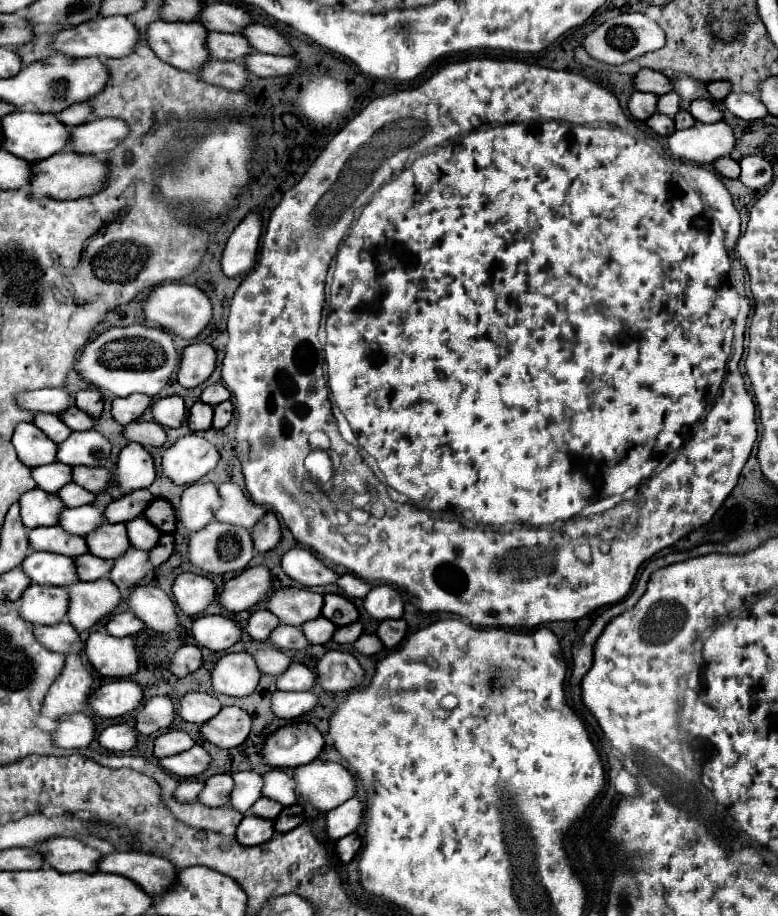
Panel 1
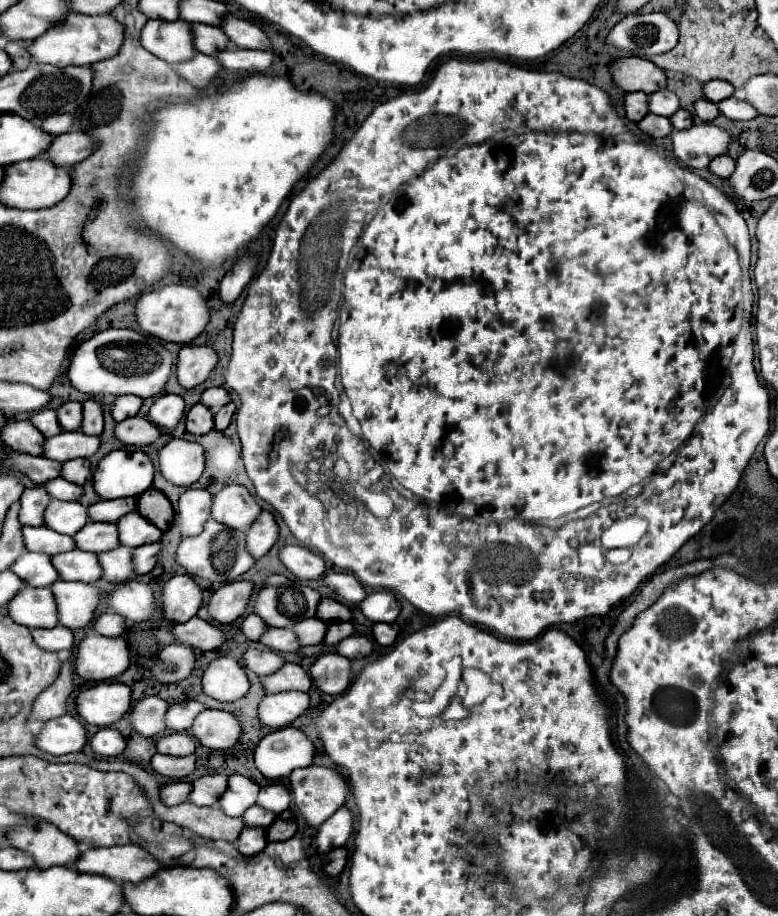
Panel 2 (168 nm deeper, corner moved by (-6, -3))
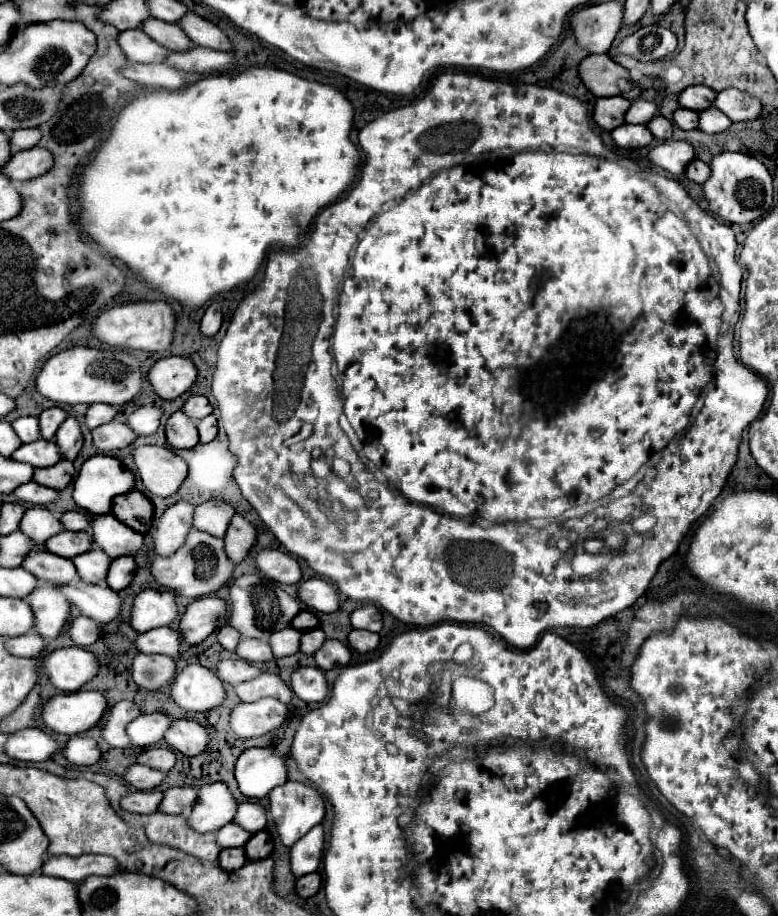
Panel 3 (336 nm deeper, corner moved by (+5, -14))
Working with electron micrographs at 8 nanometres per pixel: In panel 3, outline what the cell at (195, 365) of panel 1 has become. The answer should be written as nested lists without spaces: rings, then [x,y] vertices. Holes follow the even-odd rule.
[[[167,356],[153,364],[149,370],[149,382],[157,396],[173,400],[187,392],[197,378],[197,368],[189,358]]]

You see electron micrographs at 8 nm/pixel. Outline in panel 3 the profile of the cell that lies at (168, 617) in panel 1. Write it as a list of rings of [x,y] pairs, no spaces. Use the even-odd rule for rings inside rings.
[[[77,580],[59,590],[65,594],[65,598],[69,598],[71,604],[81,610],[83,616],[99,624],[107,624],[121,614],[123,600],[107,586],[85,586],[85,582]]]

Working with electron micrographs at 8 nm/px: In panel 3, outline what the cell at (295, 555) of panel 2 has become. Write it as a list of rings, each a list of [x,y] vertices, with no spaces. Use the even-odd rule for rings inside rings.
[[[261,550],[257,554],[257,568],[275,582],[281,584],[297,584],[301,580],[301,568],[295,558],[281,550]]]

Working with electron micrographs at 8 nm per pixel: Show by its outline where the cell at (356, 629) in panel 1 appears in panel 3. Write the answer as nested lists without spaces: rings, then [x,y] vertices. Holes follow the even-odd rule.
[[[317,628],[317,630],[307,630],[307,632],[303,632],[301,648],[299,648],[299,650],[301,650],[303,654],[315,654],[315,650],[319,650],[325,640],[327,640],[327,636],[325,636],[325,632],[323,632],[321,628]]]

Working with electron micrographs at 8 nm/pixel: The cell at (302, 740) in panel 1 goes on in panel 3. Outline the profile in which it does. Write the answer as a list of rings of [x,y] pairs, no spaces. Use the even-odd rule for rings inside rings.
[[[249,748],[235,766],[239,790],[249,798],[263,798],[287,780],[287,766],[275,748]]]

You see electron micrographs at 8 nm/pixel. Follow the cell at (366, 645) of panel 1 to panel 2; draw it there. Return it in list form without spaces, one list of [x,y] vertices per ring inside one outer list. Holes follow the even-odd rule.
[[[350,635],[348,639],[342,639],[340,645],[336,645],[338,653],[346,659],[360,659],[372,653],[372,641],[362,635]]]

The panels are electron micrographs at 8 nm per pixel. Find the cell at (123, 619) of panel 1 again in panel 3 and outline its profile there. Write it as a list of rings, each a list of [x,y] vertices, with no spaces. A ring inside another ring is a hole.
[[[79,616],[71,622],[69,626],[69,636],[73,642],[85,642],[85,644],[77,644],[77,646],[91,646],[93,642],[99,640],[101,636],[101,626],[97,622],[93,622],[91,618]]]

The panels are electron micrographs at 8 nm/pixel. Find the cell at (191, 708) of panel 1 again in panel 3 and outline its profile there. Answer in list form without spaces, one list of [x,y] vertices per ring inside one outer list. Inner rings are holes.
[[[143,714],[127,726],[127,734],[133,746],[153,746],[165,738],[165,732],[171,728],[171,722],[173,720],[167,714]]]

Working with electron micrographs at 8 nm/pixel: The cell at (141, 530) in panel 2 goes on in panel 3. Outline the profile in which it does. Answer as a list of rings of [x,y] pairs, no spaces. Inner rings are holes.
[[[101,514],[93,516],[93,540],[95,544],[105,550],[109,558],[119,558],[119,556],[133,556],[145,546],[145,538],[119,522],[113,514]]]

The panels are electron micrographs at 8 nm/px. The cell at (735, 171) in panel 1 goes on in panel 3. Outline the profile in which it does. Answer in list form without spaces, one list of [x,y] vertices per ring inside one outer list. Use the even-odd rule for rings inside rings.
[[[693,160],[693,164],[687,166],[685,174],[687,174],[691,180],[695,180],[697,184],[705,184],[705,180],[711,176],[711,168],[709,168],[705,162],[701,162],[701,160]]]

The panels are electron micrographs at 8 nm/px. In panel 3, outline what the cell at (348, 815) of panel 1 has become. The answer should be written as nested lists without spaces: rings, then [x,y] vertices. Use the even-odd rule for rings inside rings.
[[[315,826],[299,842],[291,846],[291,870],[295,876],[305,876],[319,868],[325,848],[323,826]]]

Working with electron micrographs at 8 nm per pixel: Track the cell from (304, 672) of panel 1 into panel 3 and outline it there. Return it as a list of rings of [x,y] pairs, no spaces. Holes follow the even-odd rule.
[[[263,672],[261,676],[257,676],[249,682],[237,684],[235,692],[241,698],[241,702],[257,702],[261,698],[271,696],[271,698],[277,698],[277,700],[289,704],[291,698],[293,698],[291,688],[281,680],[281,676],[269,674],[269,672]]]

